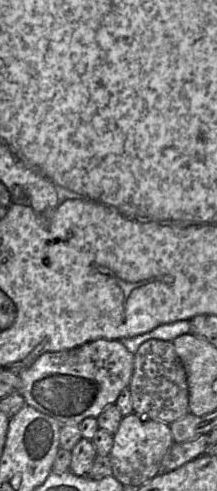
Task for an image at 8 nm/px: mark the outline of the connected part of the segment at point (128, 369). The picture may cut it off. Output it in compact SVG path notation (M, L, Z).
M97 339L70 350L48 352L41 355L31 366L17 374L22 382L21 396L25 403L49 415L62 425L79 425L85 418L97 418L128 388L133 373L134 355L119 340Z

